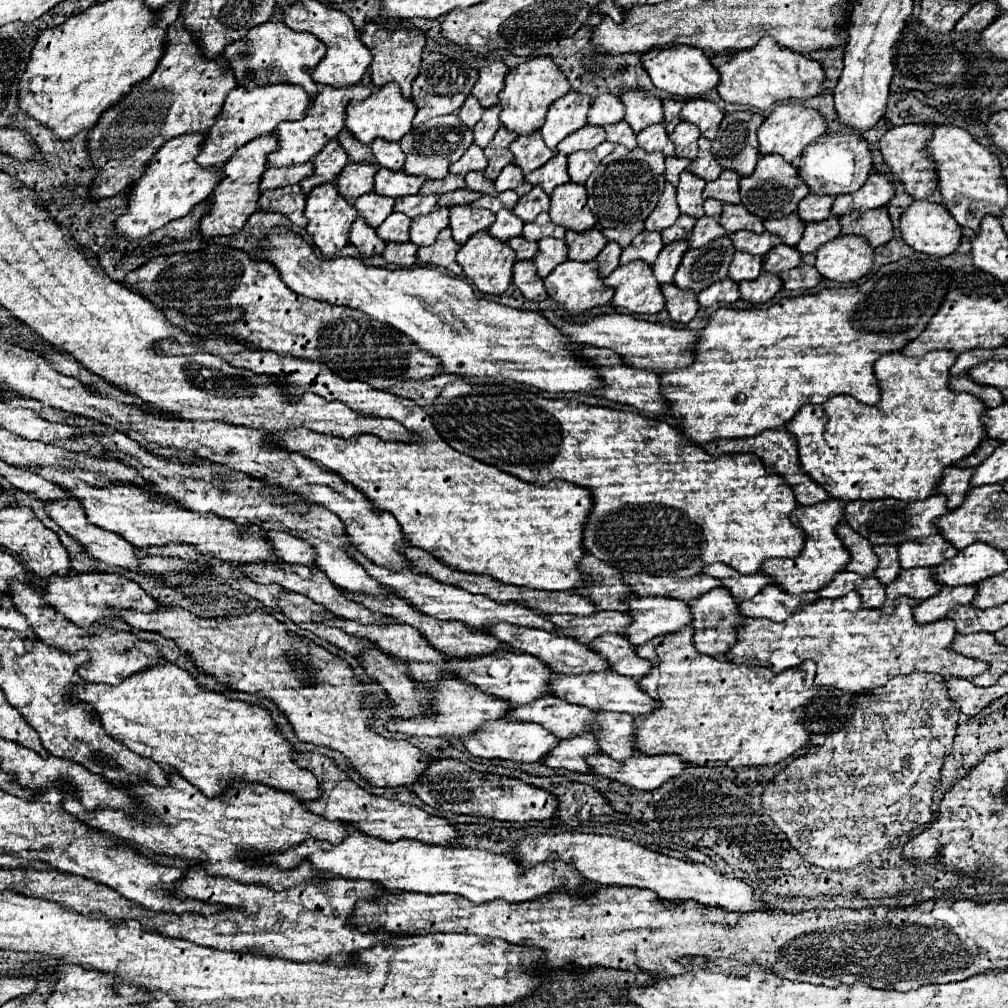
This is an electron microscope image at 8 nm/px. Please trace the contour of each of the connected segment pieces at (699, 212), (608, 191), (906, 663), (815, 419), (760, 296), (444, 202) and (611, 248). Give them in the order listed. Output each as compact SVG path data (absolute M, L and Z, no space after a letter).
M690 171L680 173L680 183L678 183L678 207L682 213L692 215L692 217L702 217L704 209L702 209L702 191L704 191L706 181L702 177L696 177Z
M618 145L586 181L588 207L602 229L646 221L658 203L660 191L664 191L664 183L664 155L660 151L644 153L640 147L626 149L624 145Z
M848 593L840 599L816 599L812 603L800 605L798 611L794 611L786 621L774 623L768 619L744 619L740 627L736 625L736 643L724 653L728 661L732 663L748 663L748 665L762 665L770 667L774 673L782 673L790 667L798 667L802 661L810 659L816 663L816 685L836 687L844 689L848 693L864 693L876 687L884 687L892 677L896 675L910 675L914 671L924 673L938 673L944 677L962 677L972 679L984 669L988 669L982 661L964 657L960 653L954 653L948 649L952 643L956 629L952 621L940 619L928 625L918 625L912 617L912 601L908 597L898 597L894 603L892 613L882 613L880 609L864 609L860 605L860 595Z
M896 351L874 363L874 375L880 387L880 401L876 405L864 405L848 395L836 395L824 405L804 405L786 425L786 431L796 437L804 473L838 501L874 501L888 497L918 501L930 497L944 473L942 469L974 453L986 437L982 425L986 405L970 393L952 393L948 389L948 369L952 365L954 355L948 351L932 351L922 357L906 357Z
M762 273L754 281L738 283L738 287L740 287L740 297L744 301L766 303L782 289L782 281L780 281L780 277L776 273Z
M458 189L458 191L450 191L440 195L438 205L440 207L452 207L452 205L466 205L466 203L474 203L476 199L480 199L482 193L478 191L470 191L470 189Z
M610 241L610 243L598 253L596 261L598 261L598 273L600 273L602 279L606 279L606 277L618 267L620 253L622 253L622 249L620 249L620 245L616 245L614 241Z

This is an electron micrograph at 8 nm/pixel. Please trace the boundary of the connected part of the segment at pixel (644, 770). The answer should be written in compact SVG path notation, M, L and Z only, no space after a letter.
M596 753L592 757L586 757L586 763L594 775L600 775L642 791L658 789L668 779L678 777L682 769L686 767L686 763L674 755L654 755L654 757L634 755L624 761L616 761L616 759L610 759L608 755Z

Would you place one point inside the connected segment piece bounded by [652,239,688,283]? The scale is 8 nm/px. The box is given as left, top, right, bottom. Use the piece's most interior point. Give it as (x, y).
(669, 259)

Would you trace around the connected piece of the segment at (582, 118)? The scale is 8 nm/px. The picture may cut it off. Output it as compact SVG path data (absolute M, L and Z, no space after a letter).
M568 91L564 97L560 97L550 105L546 123L540 129L540 133L546 145L552 147L552 151L556 151L556 145L564 137L586 125L586 113L590 105L592 105L592 97L576 91Z

